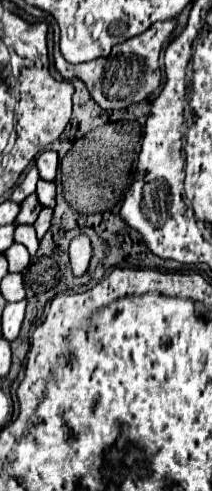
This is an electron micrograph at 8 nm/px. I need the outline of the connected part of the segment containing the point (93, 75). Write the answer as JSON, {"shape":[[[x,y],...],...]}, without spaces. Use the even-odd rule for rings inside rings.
{"shape":[[[171,19],[171,21],[165,21],[165,23],[155,23],[145,33],[131,37],[125,43],[115,45],[113,77],[109,77],[109,73],[107,73],[109,59],[105,59],[105,57],[99,57],[99,59],[89,61],[89,63],[79,63],[79,65],[71,65],[63,57],[55,57],[55,67],[65,79],[79,77],[87,85],[91,97],[95,99],[95,103],[99,107],[109,109],[109,111],[111,109],[127,109],[127,107],[131,107],[131,103],[141,103],[141,101],[149,99],[157,89],[161,89],[159,53],[161,53],[165,41],[171,39],[175,27],[177,27],[177,19]],[[103,79],[105,79],[105,83],[103,83]]]}

